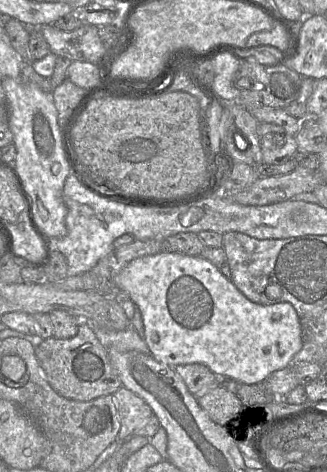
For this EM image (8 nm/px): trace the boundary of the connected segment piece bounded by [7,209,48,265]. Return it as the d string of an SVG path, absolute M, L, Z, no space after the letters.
M27 209L15 223L7 223L13 238L14 252L36 264L42 265L48 257L47 241L34 228Z

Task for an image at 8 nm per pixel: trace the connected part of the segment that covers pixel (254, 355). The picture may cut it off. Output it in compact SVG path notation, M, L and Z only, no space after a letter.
M160 252L155 255L143 256L129 262L129 264L114 278L114 287L125 291L140 310L144 339L149 353L160 363L171 367L184 364L203 364L219 378L230 378L244 384L263 383L274 371L288 367L293 356L302 348L302 330L295 308L290 303L274 305L260 305L248 300L211 262L200 256L187 256L179 253Z

